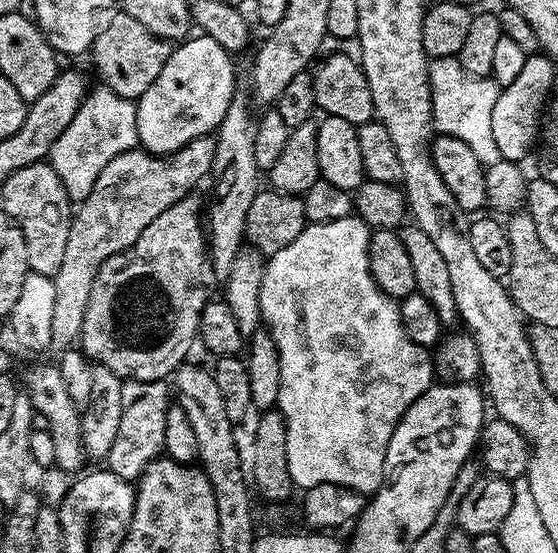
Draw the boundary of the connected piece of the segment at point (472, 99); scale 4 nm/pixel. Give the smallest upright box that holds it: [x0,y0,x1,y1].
[429,57,500,167]

